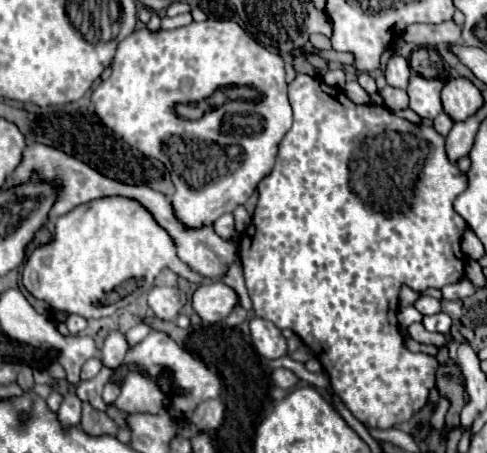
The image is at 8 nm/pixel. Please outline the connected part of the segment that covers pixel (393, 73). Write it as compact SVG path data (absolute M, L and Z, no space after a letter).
M396 52L390 54L388 62L386 62L386 70L384 70L386 82L394 88L406 88L408 78L410 78L410 66L408 60Z

